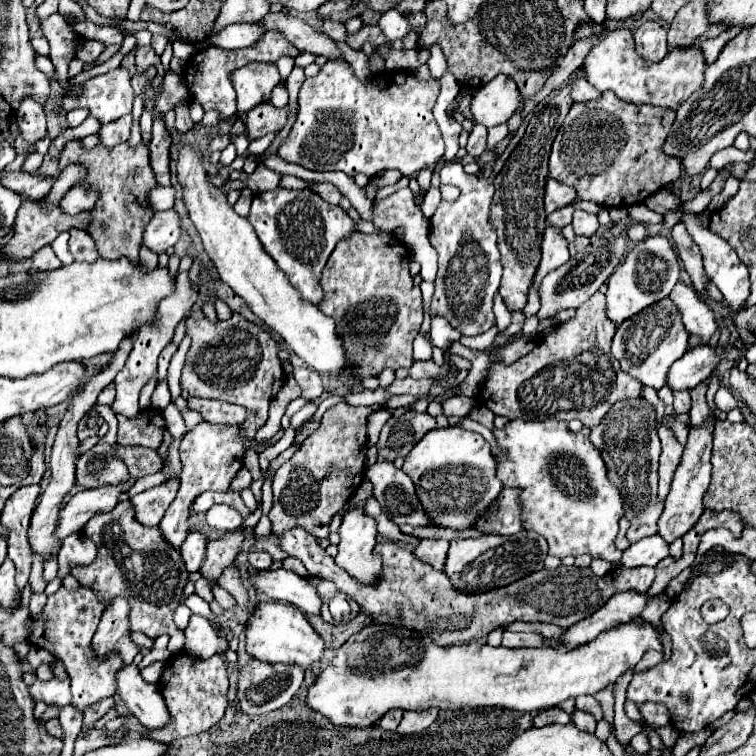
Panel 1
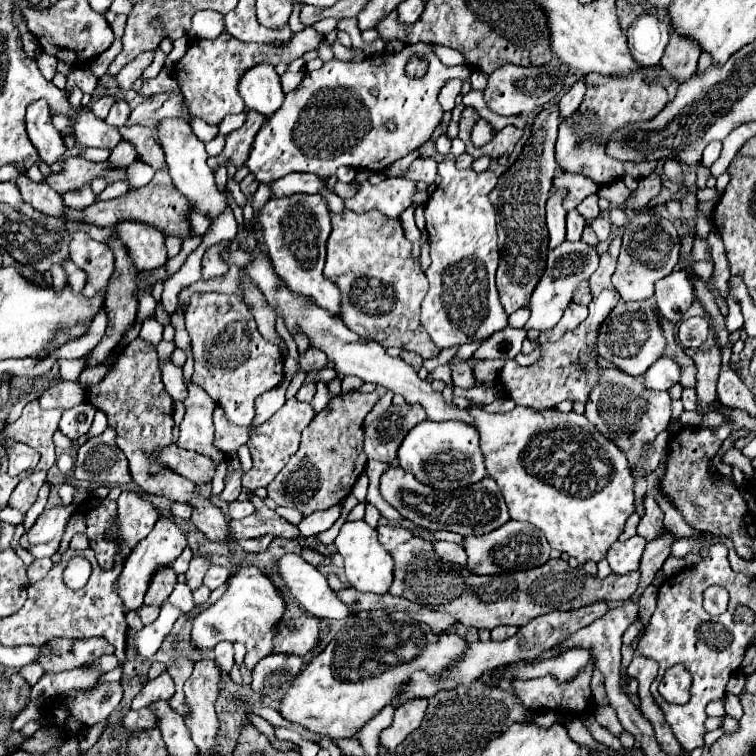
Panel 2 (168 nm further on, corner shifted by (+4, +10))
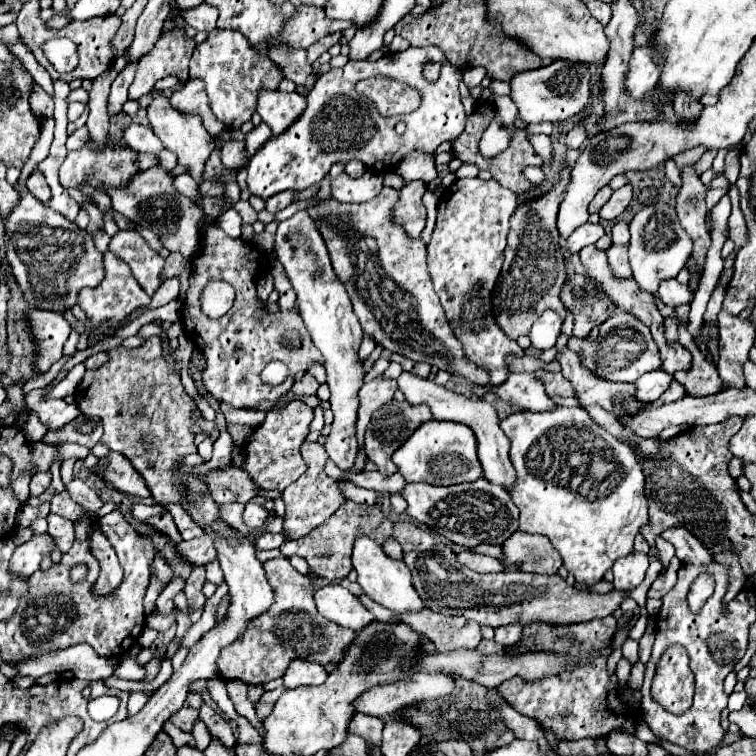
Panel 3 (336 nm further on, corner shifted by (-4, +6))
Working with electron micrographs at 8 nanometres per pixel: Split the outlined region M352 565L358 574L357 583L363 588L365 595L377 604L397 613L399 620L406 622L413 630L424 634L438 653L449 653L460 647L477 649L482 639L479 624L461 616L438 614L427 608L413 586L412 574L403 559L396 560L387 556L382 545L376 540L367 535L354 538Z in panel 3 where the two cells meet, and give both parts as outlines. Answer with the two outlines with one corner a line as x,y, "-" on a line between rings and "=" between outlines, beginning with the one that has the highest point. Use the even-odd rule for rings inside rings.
367,535
354,538
352,565
358,574
357,583
363,588
365,595
377,604
395,613
417,612
426,607
413,586
412,574
403,559
396,560
387,556
382,545
373,538
=
424,607
417,612
397,613
399,620
424,634
438,653
449,653
460,647
477,649
481,642
479,624
461,616
446,616

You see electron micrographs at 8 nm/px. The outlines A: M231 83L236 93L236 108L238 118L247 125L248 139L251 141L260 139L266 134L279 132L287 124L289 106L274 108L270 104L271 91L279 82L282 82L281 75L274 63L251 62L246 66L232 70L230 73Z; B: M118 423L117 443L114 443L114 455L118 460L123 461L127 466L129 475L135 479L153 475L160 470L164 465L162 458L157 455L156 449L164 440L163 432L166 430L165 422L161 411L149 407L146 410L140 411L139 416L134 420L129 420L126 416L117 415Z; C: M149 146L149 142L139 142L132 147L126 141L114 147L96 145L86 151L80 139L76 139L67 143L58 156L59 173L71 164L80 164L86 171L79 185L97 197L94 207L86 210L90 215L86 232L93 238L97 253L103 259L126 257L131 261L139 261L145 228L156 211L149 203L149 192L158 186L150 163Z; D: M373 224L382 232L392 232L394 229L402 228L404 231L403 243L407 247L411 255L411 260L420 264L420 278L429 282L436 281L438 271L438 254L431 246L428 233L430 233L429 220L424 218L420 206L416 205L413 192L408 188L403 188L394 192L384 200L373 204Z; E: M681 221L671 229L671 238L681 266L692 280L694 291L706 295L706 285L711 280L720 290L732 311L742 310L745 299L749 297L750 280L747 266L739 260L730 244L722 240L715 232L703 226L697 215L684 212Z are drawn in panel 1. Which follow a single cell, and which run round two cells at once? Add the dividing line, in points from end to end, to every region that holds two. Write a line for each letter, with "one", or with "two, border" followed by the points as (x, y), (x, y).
A: two, border (269, 101), (264, 100), (239, 113)
B: two, border (117, 443), (122, 445), (143, 445), (155, 449)
C: one
D: one
E: two, border (680, 221), (684, 224), (686, 231), (698, 247), (703, 271), (709, 280)

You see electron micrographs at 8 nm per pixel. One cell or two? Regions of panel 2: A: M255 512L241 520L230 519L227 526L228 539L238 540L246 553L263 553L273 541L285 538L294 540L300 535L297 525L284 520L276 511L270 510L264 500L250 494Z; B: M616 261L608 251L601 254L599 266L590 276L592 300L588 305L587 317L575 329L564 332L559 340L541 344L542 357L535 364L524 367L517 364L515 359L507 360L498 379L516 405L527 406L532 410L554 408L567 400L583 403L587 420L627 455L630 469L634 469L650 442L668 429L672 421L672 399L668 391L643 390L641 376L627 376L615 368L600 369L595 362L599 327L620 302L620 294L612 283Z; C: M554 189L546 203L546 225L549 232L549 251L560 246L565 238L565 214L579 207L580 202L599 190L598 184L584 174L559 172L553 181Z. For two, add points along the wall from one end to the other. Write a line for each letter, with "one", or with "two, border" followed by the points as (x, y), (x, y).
A: two, border (275, 539), (270, 533), (266, 533), (258, 537), (244, 538), (239, 541)
B: two, border (600, 369), (598, 381), (588, 393), (585, 404)
C: two, border (555, 188), (563, 186), (567, 190), (562, 201), (562, 206), (566, 211)

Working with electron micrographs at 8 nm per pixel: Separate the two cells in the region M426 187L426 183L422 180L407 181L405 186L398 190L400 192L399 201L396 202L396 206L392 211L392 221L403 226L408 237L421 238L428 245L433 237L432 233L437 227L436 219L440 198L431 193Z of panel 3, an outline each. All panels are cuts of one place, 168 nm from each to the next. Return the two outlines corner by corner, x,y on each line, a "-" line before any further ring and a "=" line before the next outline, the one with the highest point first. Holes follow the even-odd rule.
411,180
398,190
399,201
392,211
392,221
403,226
410,238
419,238
425,228
427,212
422,197
426,187
422,180
=
426,189
425,194
423,194
422,202
423,205
426,207
427,218
425,222
425,228
422,230
421,235
419,238
424,241
426,245
429,244
431,238
433,237
434,229
437,227
436,219
437,219
437,212
438,212
438,204
439,204
439,197
435,196
434,193
431,193
428,189

